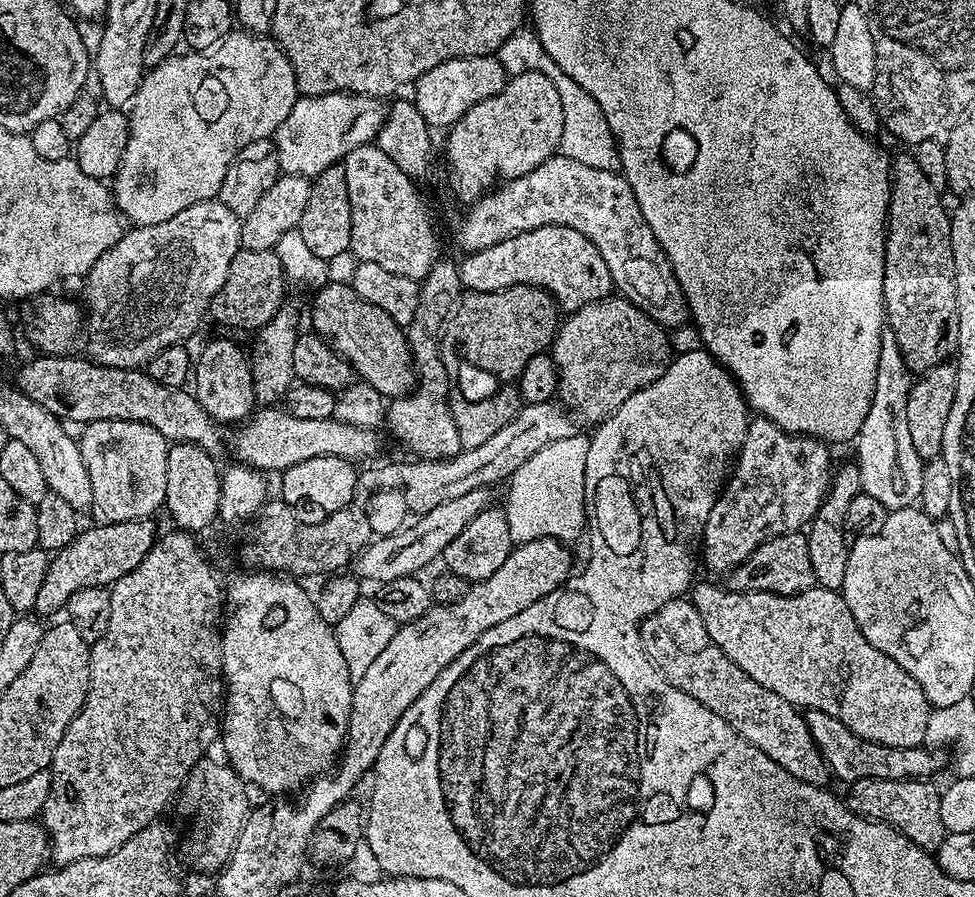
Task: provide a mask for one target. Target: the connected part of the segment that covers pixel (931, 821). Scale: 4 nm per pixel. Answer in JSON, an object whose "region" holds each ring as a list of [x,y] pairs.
{"region":[[[856,778],[852,780],[852,789],[848,792],[846,806],[855,816],[862,816],[869,822],[888,824],[903,834],[907,840],[917,844],[922,851],[935,853],[942,846],[946,831],[942,824],[939,805],[941,789],[939,787],[936,789],[934,785],[928,783],[932,782],[924,778],[893,778],[889,784],[864,784]]]}

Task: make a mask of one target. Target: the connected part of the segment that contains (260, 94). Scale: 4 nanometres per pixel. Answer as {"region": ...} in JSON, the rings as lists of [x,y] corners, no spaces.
{"region":[[[233,30],[229,32],[227,38],[222,43],[217,44],[207,54],[180,55],[173,54],[168,59],[163,60],[162,63],[155,65],[138,86],[136,98],[130,105],[126,154],[122,154],[120,169],[117,170],[114,177],[114,183],[116,183],[116,188],[114,184],[114,199],[117,209],[122,213],[123,219],[125,221],[133,220],[131,223],[136,226],[166,222],[170,218],[174,218],[174,214],[186,210],[192,204],[200,204],[204,200],[213,199],[220,191],[222,178],[226,178],[226,170],[235,162],[236,157],[244,149],[250,147],[251,144],[269,139],[290,114],[290,110],[295,106],[298,99],[294,70],[290,66],[290,62],[280,48],[280,45],[276,43],[275,39],[269,38],[267,35],[249,34],[243,30]]]}

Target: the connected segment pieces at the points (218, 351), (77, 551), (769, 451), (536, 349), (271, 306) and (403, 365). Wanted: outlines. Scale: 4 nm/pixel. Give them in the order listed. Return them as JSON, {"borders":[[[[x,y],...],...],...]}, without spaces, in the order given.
{"borders":[[[[216,340],[209,352],[204,352],[194,364],[194,395],[212,419],[243,421],[251,417],[257,403],[254,373],[249,357],[232,340]]],[[[151,519],[112,520],[97,528],[77,531],[76,537],[48,561],[46,578],[38,589],[38,602],[34,609],[40,618],[52,616],[56,611],[67,609],[74,594],[87,588],[107,588],[134,570],[146,558],[156,541]]],[[[756,418],[749,423],[744,444],[740,448],[738,459],[731,469],[720,499],[704,523],[704,532],[712,539],[705,542],[704,552],[712,556],[714,567],[731,570],[737,564],[741,564],[758,545],[774,539],[775,536],[801,531],[811,521],[821,504],[825,503],[826,493],[830,488],[828,448],[829,445],[825,441],[785,432],[771,420]]],[[[521,286],[505,288],[502,292],[469,291],[461,295],[460,302],[454,309],[454,324],[456,320],[456,332],[460,335],[460,348],[464,351],[465,358],[474,367],[504,380],[500,382],[512,382],[520,377],[526,362],[530,362],[532,356],[545,351],[553,343],[558,331],[556,312],[558,313],[558,308],[552,297],[538,288]]],[[[241,250],[230,262],[226,282],[214,294],[210,309],[211,319],[228,328],[245,328],[255,333],[265,328],[282,310],[286,277],[275,251]]],[[[329,282],[315,296],[311,331],[331,344],[337,354],[351,364],[353,373],[363,383],[374,386],[374,390],[378,390],[385,398],[396,398],[407,393],[410,388],[408,375],[411,377],[414,369],[405,329],[396,324],[390,314],[357,296],[351,283]]]]}

